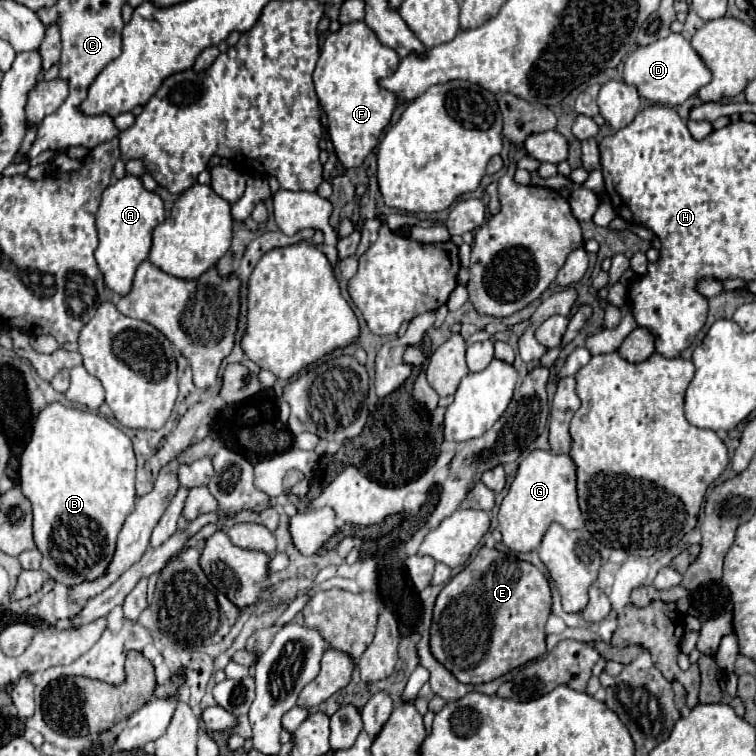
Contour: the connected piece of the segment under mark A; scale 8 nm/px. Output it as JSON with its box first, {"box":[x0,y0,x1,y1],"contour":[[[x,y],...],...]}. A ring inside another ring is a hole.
{"box":[95,175,165,295],"contour":[[[125,175],[117,183],[103,191],[99,211],[95,213],[95,227],[99,233],[99,245],[95,249],[95,261],[105,277],[105,285],[117,293],[127,295],[133,285],[135,269],[147,259],[151,249],[153,229],[165,219],[163,201],[157,193],[147,191],[139,177]]]}

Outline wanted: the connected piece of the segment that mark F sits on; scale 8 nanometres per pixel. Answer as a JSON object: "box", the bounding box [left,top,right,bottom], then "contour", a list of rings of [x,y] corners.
{"box":[313,21,399,169],"contour":[[[365,21],[341,25],[339,31],[327,35],[317,61],[313,81],[319,103],[327,117],[331,141],[337,159],[345,169],[363,165],[365,157],[375,149],[381,131],[389,125],[397,107],[397,95],[379,85],[381,79],[393,75],[399,67],[399,55],[383,45]]]}

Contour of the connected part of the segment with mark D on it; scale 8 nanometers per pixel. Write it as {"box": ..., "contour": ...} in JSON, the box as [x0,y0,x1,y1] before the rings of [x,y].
{"box":[623,33,711,107],"contour":[[[671,33],[647,47],[637,47],[625,61],[623,81],[635,85],[641,97],[653,103],[675,107],[697,95],[697,91],[711,81],[711,71],[683,35]]]}

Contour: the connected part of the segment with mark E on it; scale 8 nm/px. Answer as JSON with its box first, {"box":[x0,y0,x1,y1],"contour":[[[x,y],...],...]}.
{"box":[431,547,549,683],"contour":[[[481,547],[475,559],[437,597],[431,651],[461,683],[487,683],[545,653],[545,621],[549,613],[549,583],[535,565]]]}

